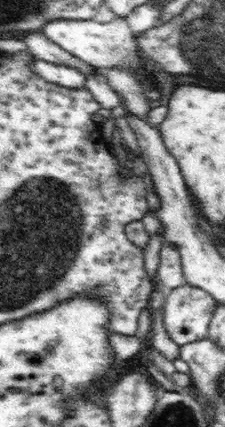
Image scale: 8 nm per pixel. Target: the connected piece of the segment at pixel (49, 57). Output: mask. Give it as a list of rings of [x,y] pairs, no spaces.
[[[28,33],[23,41],[36,59],[79,68],[84,73],[85,78],[86,74],[94,68],[94,66],[90,66],[87,62],[60,48],[58,44],[42,33]]]

